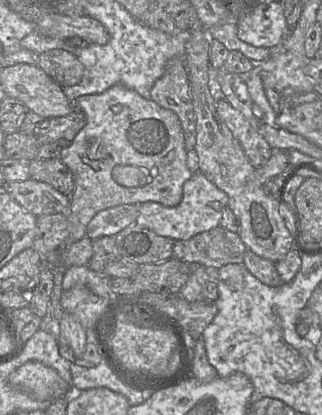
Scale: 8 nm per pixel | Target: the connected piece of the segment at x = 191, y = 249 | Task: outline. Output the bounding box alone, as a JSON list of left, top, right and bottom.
[173,226,246,271]

